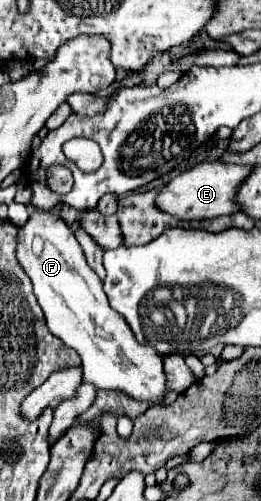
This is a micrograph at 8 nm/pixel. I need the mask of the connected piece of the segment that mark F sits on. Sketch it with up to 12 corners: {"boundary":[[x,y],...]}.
{"boundary":[[50,212],[16,256],[83,383],[162,406],[160,354],[110,308],[72,228]]}

